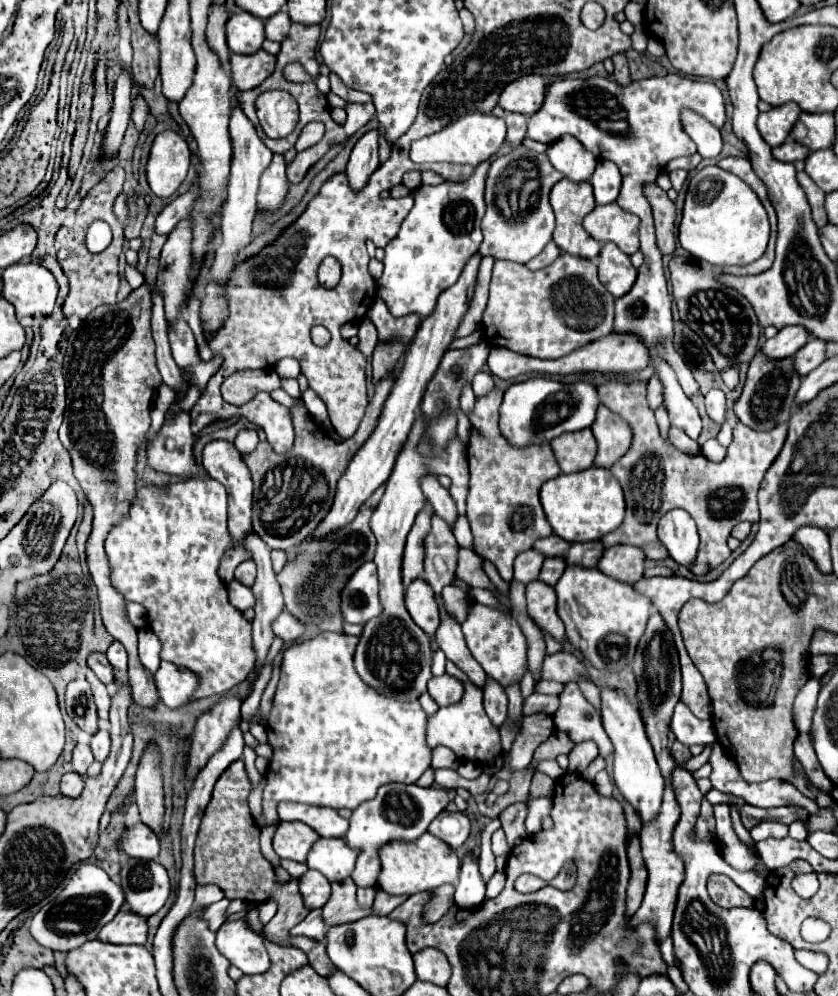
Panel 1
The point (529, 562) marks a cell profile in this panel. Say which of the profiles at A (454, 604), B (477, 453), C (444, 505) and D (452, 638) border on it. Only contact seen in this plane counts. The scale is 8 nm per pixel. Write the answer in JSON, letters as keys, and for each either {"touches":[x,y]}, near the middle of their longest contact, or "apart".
{"A":"apart","B":{"touches":[515,558]},"C":"apart","D":"apart"}

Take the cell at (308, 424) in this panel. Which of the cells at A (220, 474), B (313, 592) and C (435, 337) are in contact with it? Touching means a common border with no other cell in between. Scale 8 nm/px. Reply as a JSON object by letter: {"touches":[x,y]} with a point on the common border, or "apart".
{"A":{"touches":[252,490]},"B":{"touches":[299,544]},"C":{"touches":[355,453]}}

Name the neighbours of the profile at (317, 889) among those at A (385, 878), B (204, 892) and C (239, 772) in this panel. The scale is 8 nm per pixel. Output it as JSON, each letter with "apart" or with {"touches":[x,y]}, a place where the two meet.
{"A":"apart","B":"apart","C":{"touches":[301,896]}}

